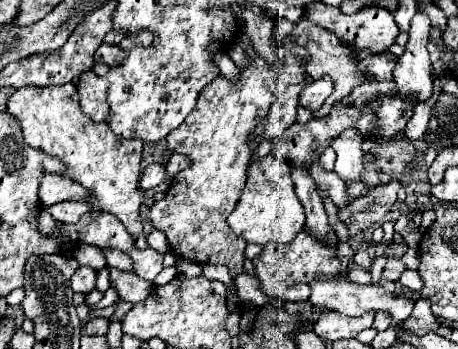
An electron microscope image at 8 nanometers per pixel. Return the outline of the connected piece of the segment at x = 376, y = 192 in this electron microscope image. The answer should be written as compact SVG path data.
M386 183L384 187L374 187L364 197L354 199L348 209L338 211L340 221L348 225L352 237L380 221L392 209L392 205L396 203L398 187L400 183Z

